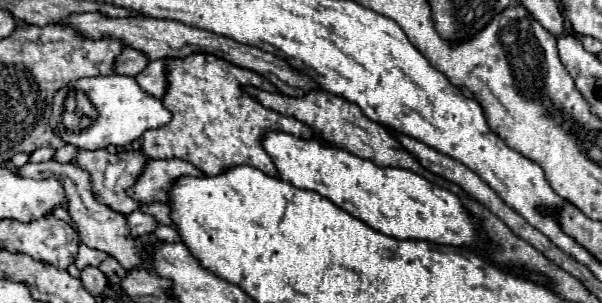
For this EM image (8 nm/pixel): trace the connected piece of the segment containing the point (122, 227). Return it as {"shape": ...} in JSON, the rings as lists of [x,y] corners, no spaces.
{"shape":[[[48,160],[48,162],[28,162],[26,166],[18,168],[20,176],[28,176],[28,178],[48,178],[48,176],[56,176],[60,182],[64,182],[64,190],[68,196],[68,212],[74,218],[74,222],[78,224],[78,232],[80,232],[80,240],[94,250],[102,250],[110,256],[114,256],[124,270],[134,270],[136,266],[140,266],[144,262],[144,252],[146,252],[146,244],[140,242],[138,238],[134,238],[130,234],[130,224],[126,220],[124,214],[114,212],[112,208],[104,206],[102,202],[98,202],[92,194],[92,182],[90,182],[90,174],[80,168],[78,164],[72,162],[56,162],[56,160]]]}

